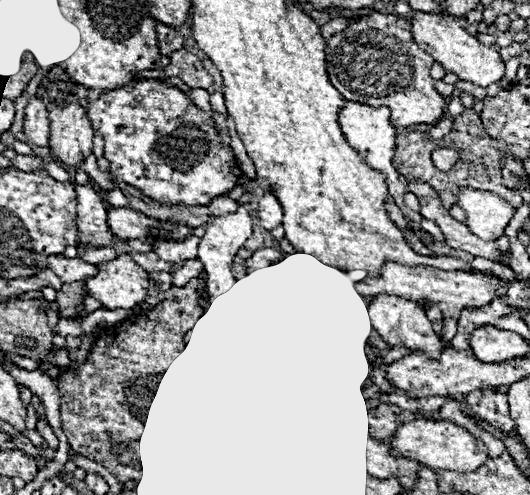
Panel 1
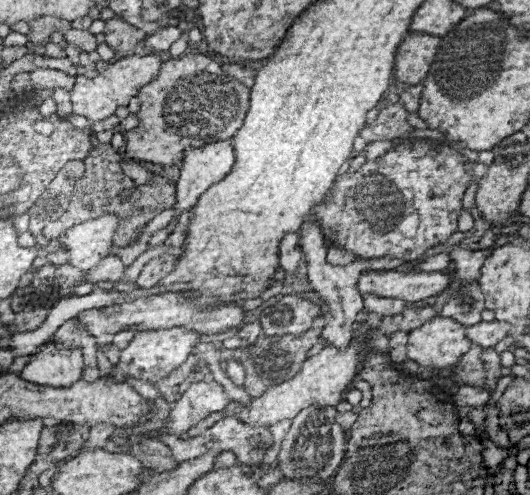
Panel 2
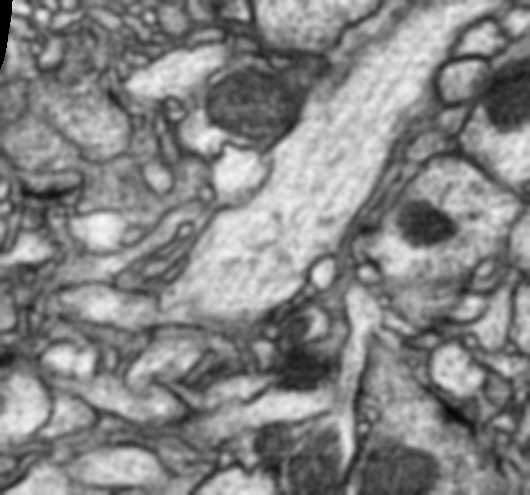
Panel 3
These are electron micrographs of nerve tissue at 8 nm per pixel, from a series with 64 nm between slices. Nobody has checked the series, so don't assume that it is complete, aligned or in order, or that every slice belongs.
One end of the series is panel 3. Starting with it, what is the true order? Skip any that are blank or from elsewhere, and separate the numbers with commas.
3, 1, 2

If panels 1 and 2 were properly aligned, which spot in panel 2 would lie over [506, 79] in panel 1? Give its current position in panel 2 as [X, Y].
[68, 109]

